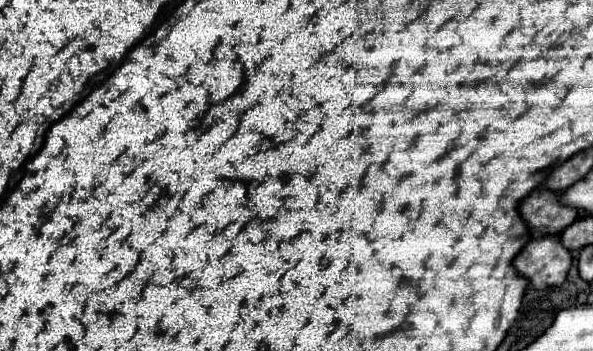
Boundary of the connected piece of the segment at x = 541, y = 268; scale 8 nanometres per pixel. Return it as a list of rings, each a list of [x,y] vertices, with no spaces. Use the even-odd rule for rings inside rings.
[[[558,236],[530,240],[514,258],[514,268],[534,290],[550,290],[564,284],[572,256],[560,244]]]

